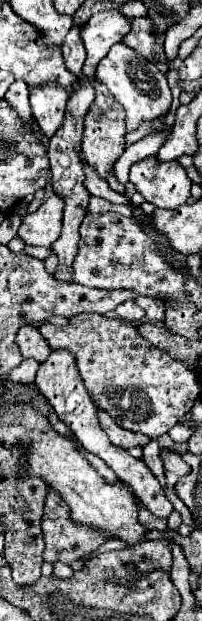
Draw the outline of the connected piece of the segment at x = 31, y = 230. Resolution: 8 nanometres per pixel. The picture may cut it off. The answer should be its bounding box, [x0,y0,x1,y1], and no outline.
[19,195,65,247]

